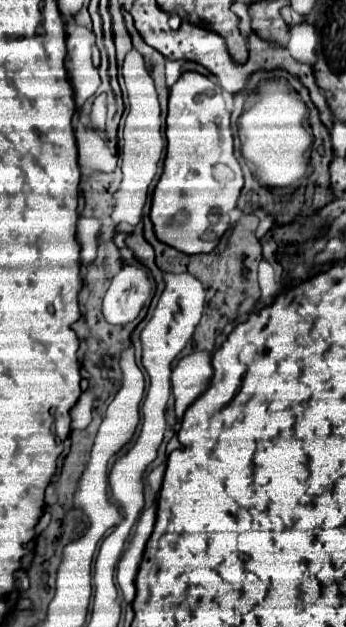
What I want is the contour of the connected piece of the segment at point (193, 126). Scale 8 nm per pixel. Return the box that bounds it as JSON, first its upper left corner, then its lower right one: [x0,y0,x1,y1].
[151,72,243,252]

